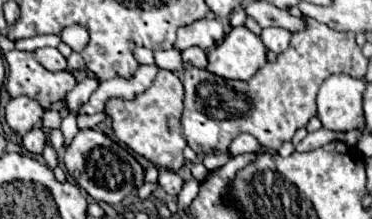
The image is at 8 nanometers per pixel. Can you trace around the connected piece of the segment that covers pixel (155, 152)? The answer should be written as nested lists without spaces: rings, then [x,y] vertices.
[[[161,69],[153,85],[139,95],[135,101],[111,99],[105,105],[105,113],[113,119],[113,133],[119,141],[131,147],[135,153],[143,155],[157,167],[181,169],[185,165],[183,149],[187,145],[181,133],[181,111],[183,111],[183,85],[173,71]]]

